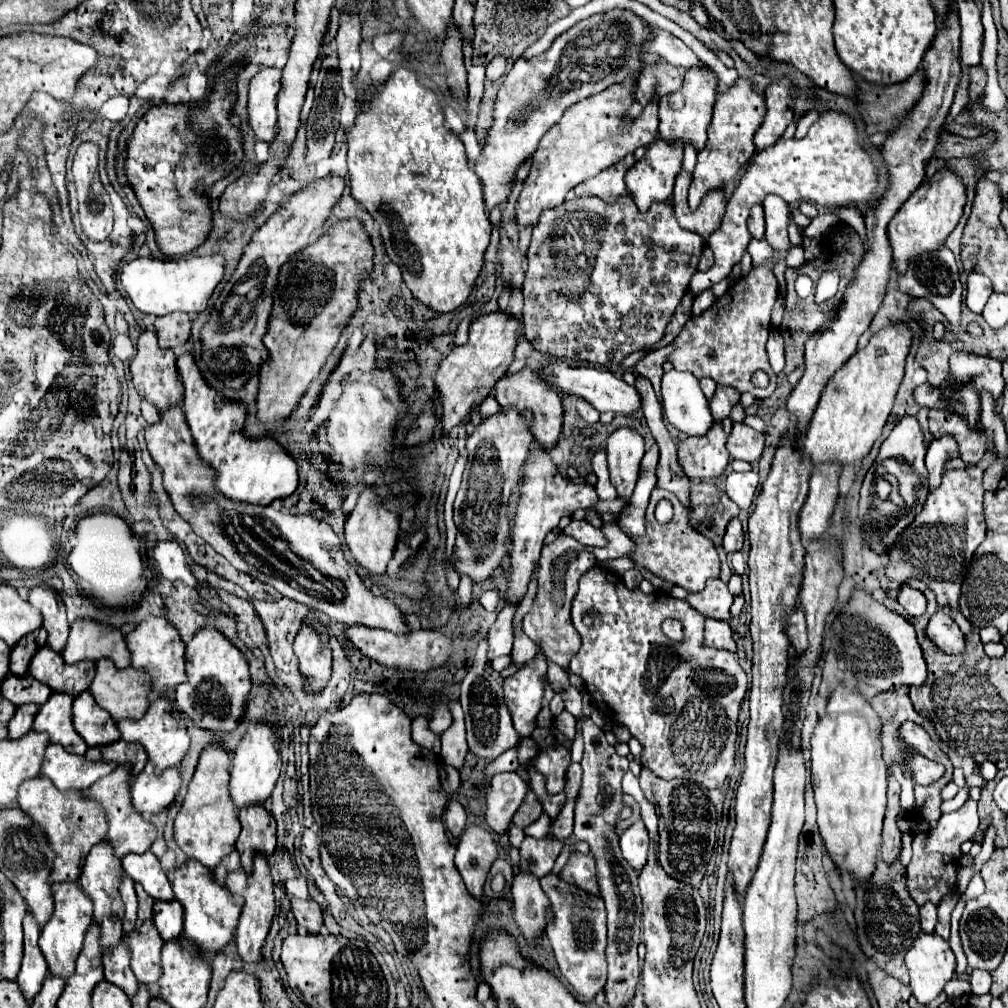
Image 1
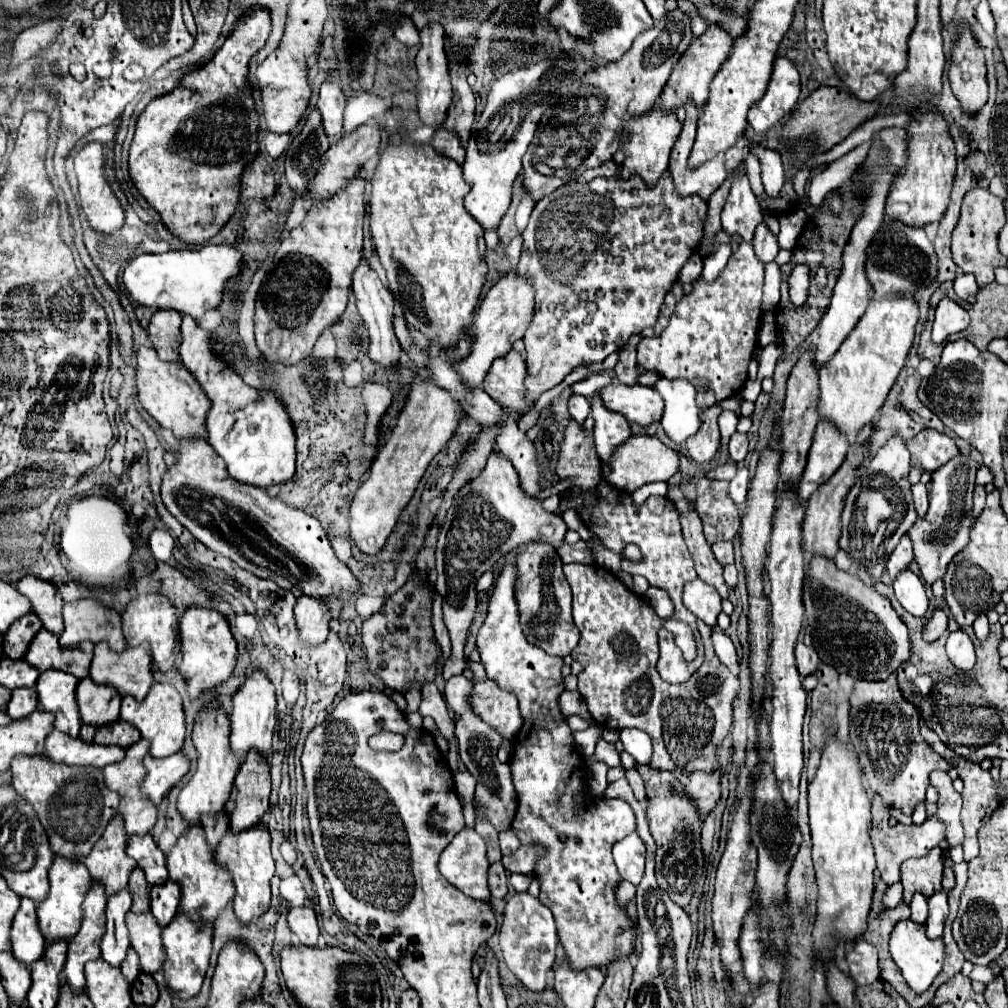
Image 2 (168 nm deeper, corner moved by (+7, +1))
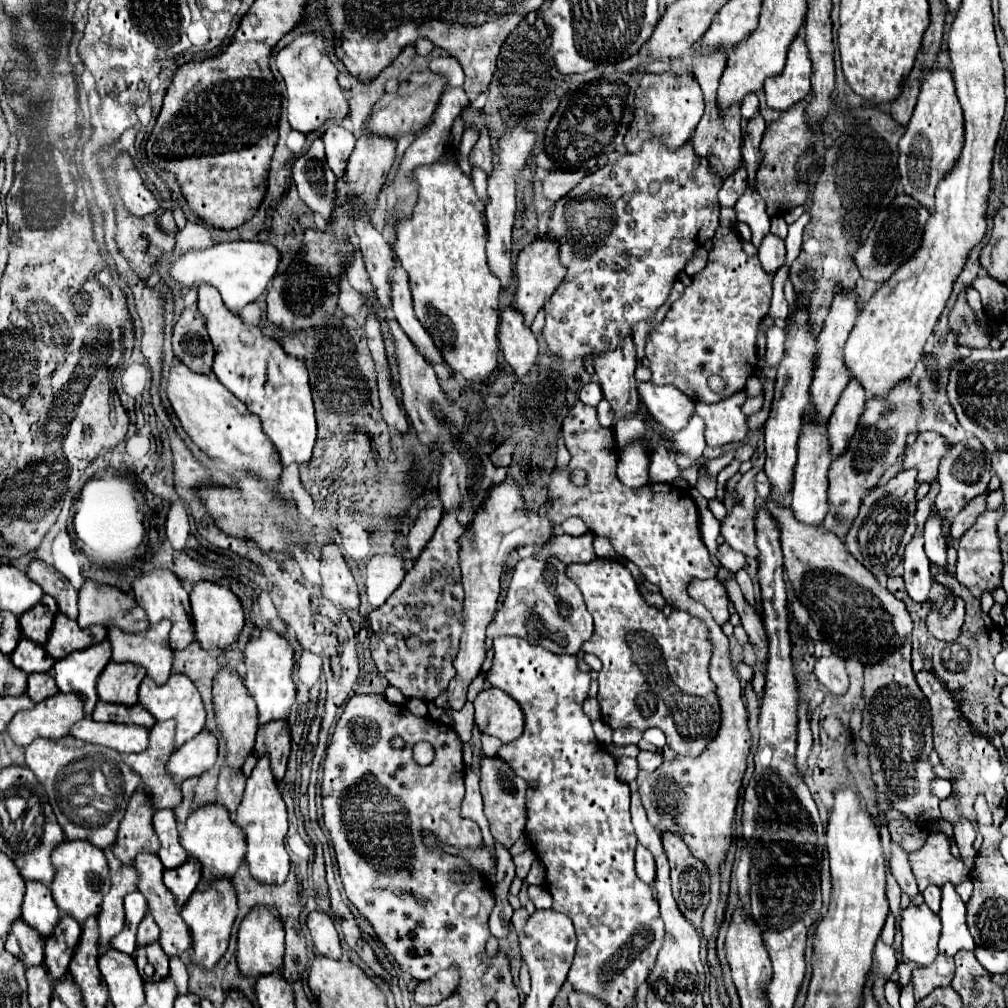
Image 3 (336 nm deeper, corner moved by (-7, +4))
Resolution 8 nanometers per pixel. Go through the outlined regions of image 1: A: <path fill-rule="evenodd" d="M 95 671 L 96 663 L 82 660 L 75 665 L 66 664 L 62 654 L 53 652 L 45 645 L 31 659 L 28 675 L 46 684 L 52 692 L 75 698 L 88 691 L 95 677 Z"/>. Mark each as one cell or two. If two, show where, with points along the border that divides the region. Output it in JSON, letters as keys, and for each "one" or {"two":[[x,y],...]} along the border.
{"A":"one"}

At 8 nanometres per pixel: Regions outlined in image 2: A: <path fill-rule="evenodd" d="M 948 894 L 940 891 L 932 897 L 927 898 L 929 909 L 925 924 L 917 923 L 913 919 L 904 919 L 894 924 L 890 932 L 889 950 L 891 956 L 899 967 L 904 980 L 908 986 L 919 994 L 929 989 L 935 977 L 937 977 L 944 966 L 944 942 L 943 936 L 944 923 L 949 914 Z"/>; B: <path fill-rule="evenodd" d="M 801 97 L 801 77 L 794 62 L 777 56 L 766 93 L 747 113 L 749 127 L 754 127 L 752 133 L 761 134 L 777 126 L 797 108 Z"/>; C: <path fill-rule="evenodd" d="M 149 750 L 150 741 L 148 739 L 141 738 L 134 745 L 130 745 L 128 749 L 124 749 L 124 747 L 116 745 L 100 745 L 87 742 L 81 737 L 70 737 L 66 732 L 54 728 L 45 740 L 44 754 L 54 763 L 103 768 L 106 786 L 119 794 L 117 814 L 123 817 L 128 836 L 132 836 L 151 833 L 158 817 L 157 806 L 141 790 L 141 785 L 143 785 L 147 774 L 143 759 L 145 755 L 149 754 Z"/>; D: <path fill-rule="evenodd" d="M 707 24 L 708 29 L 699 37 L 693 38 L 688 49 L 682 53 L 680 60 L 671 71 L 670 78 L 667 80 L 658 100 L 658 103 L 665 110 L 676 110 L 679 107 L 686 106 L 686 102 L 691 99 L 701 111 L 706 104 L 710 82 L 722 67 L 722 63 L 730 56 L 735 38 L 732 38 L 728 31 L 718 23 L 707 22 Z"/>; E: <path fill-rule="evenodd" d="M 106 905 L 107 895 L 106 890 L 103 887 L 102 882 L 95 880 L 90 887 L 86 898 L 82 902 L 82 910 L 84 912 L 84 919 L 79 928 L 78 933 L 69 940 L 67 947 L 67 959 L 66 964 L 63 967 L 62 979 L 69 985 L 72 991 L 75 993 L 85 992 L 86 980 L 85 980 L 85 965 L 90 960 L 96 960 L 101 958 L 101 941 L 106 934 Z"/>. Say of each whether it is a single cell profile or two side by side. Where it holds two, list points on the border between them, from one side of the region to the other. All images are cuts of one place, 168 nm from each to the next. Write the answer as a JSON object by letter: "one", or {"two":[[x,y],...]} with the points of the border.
{"A":{"two":[[925,924],[925,935],[928,938],[940,938]]},"B":"one","C":{"two":[[126,749],[124,755],[119,760],[110,762],[103,768]]},"D":"one","E":"one"}

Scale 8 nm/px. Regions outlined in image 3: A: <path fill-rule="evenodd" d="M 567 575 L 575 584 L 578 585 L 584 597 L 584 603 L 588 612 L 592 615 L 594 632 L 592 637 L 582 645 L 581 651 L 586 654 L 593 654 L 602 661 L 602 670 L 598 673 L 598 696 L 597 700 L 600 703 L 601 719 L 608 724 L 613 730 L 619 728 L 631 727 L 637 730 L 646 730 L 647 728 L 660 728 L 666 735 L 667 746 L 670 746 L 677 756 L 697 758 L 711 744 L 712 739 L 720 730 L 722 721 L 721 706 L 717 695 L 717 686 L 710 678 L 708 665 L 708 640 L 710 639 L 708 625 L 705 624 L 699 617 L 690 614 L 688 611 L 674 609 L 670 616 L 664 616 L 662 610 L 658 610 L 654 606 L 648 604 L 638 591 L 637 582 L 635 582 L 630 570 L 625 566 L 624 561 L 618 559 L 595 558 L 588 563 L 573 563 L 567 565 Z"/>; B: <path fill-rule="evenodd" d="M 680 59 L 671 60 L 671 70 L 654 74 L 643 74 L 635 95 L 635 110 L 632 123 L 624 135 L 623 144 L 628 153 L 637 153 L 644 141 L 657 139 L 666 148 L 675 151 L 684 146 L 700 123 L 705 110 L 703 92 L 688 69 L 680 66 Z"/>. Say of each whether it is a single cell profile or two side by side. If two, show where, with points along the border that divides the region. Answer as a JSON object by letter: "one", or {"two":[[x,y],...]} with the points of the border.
{"A":"one","B":"one"}

